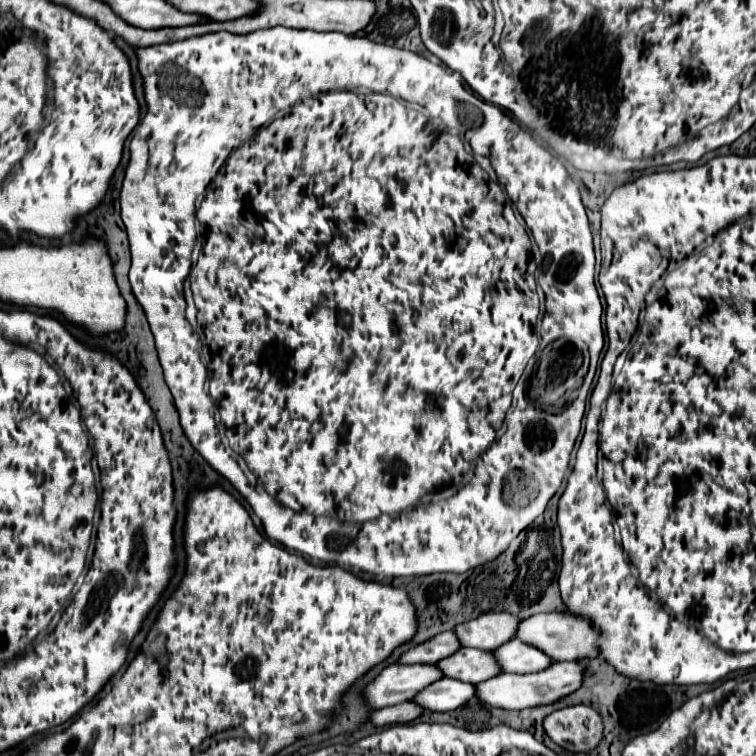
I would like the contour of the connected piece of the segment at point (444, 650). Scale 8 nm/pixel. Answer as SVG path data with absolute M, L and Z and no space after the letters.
M446 631L442 635L436 635L434 639L416 645L414 649L410 649L408 653L404 653L400 657L398 663L410 665L410 663L438 663L440 659L446 659L450 655L454 655L462 645L458 643L458 637L454 635L454 631Z

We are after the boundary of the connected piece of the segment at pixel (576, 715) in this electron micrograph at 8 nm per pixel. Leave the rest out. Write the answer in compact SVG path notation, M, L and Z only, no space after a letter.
M572 705L558 709L544 719L546 735L572 753L588 753L604 733L602 717L588 705Z

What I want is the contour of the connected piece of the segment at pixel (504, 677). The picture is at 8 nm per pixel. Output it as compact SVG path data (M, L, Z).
M556 661L548 669L528 675L514 675L514 673L502 673L498 677L492 677L484 683L476 685L476 695L484 703L500 709L530 709L538 705L552 705L560 701L562 697L568 697L576 689L580 689L582 679L586 673L586 661Z

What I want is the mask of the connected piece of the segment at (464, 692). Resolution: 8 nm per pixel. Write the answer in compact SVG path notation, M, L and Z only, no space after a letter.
M444 677L438 683L426 687L422 695L414 697L414 701L418 705L422 703L426 711L452 711L466 705L472 697L474 697L474 685Z

